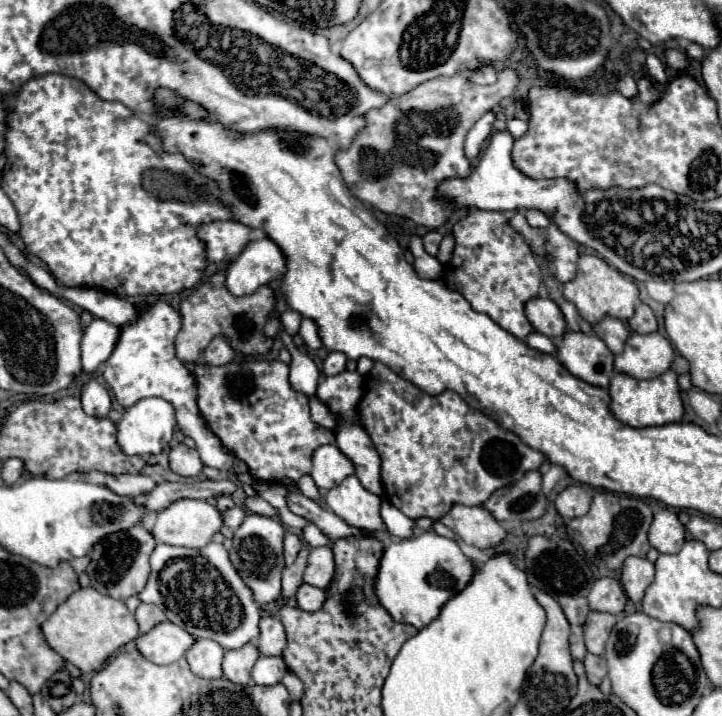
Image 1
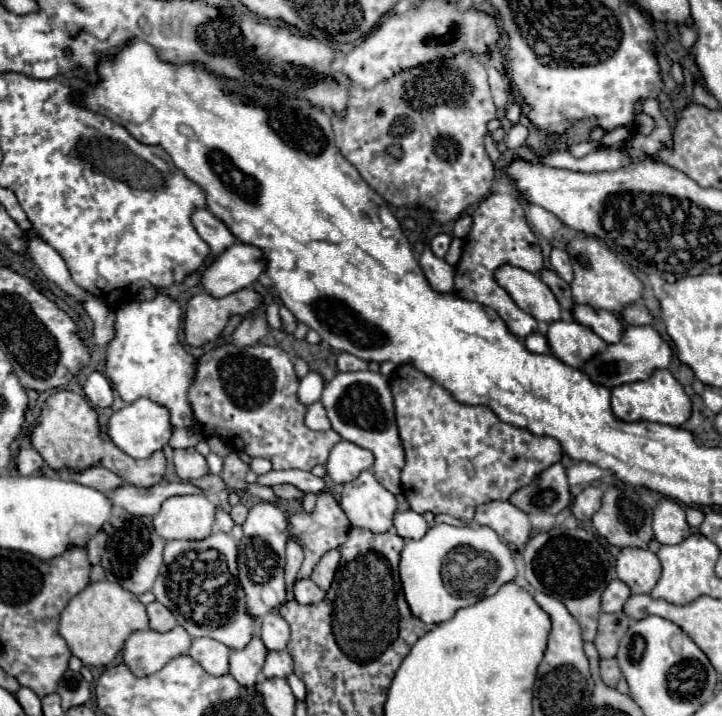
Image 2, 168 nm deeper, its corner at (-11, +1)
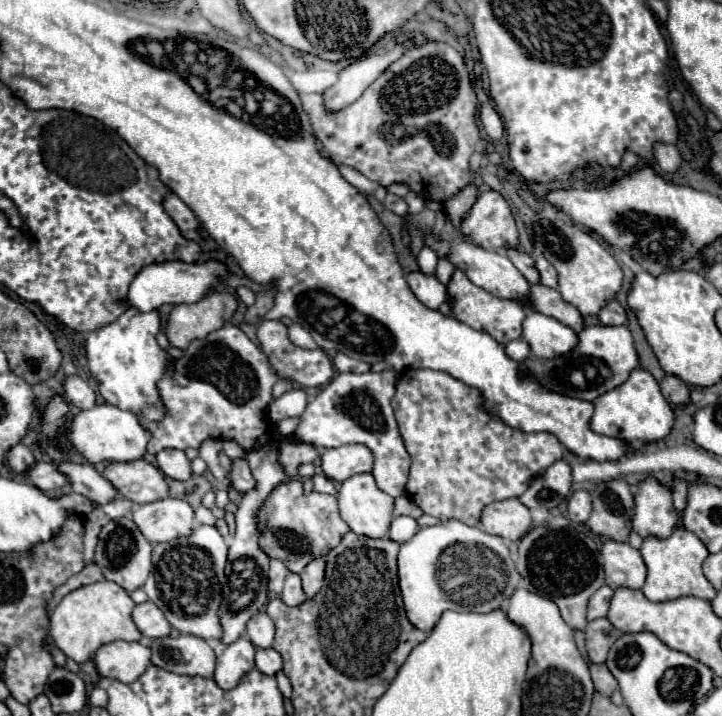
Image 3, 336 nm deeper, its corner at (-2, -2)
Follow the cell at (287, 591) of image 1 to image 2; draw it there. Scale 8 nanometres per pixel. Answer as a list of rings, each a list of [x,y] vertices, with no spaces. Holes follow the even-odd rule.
[[[321,492],[319,494],[319,500],[317,500],[317,504],[315,504],[311,514],[307,514],[307,512],[293,512],[287,522],[289,522],[289,530],[287,530],[289,538],[295,540],[305,552],[305,560],[303,560],[303,566],[301,566],[301,576],[297,576],[297,578],[309,578],[311,570],[319,562],[319,558],[325,552],[329,552],[331,548],[339,548],[347,540],[347,532],[351,528],[349,518],[341,510],[341,506],[335,500],[335,496],[329,494],[329,492]]]

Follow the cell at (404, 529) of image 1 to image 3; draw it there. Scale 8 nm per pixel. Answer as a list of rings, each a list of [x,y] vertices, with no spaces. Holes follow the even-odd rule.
[[[394,517],[390,525],[390,539],[396,543],[410,541],[418,531],[418,523],[412,517]]]

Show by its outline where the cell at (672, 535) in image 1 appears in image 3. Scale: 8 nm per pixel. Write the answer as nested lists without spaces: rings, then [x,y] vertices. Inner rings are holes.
[[[656,479],[640,483],[640,495],[634,499],[634,531],[640,537],[666,539],[676,529],[678,513],[672,507],[672,493]]]

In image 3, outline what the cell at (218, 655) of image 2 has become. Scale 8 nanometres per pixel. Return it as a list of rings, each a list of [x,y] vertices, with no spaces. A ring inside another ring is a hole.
[[[194,635],[162,637],[148,641],[152,647],[152,663],[180,675],[212,677],[216,655],[212,647]]]

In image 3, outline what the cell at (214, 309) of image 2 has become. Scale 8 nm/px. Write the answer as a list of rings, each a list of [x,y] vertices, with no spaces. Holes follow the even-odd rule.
[[[212,291],[206,299],[192,305],[174,305],[166,329],[170,345],[186,349],[194,339],[204,339],[210,331],[226,325],[236,307],[238,299],[228,291]]]

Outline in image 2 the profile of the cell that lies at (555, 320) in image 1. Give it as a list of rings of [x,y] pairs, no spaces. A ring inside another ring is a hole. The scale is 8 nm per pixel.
[[[503,264],[503,268],[495,272],[495,280],[499,280],[499,286],[507,290],[515,304],[523,312],[535,316],[535,320],[551,324],[561,318],[559,302],[539,276],[531,276],[531,272],[523,272],[523,268]]]

